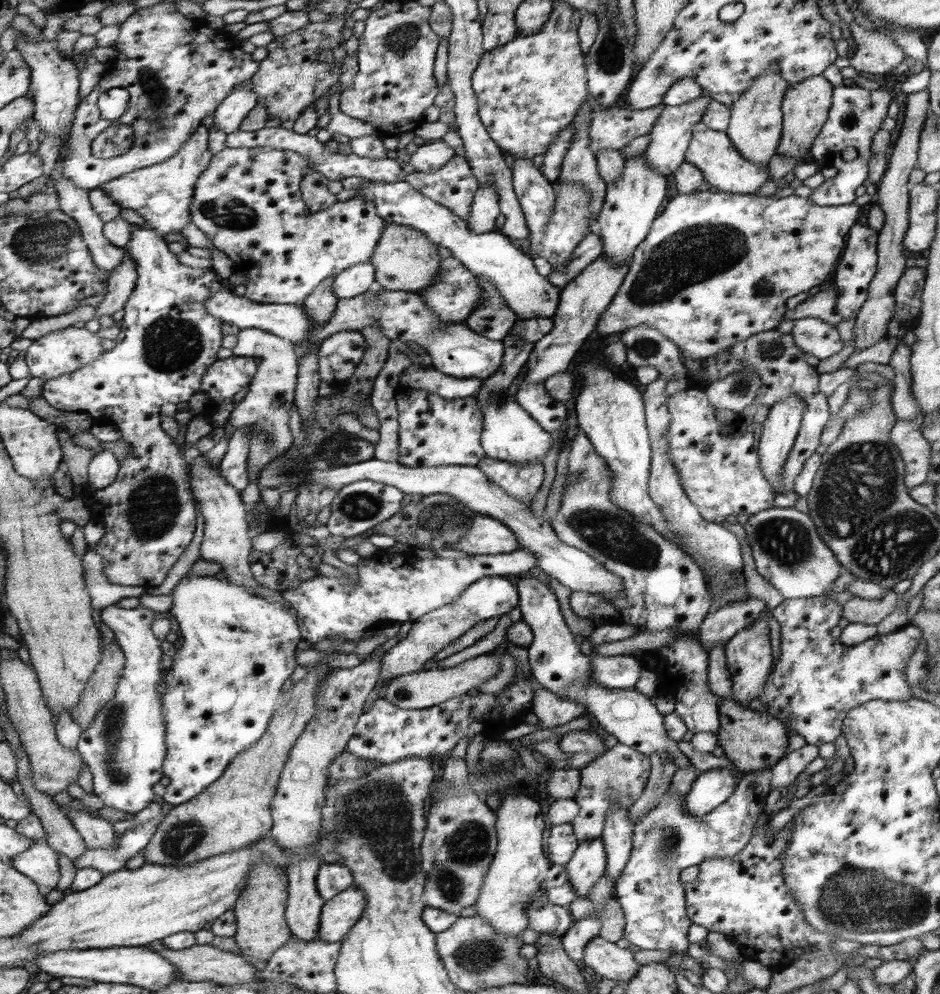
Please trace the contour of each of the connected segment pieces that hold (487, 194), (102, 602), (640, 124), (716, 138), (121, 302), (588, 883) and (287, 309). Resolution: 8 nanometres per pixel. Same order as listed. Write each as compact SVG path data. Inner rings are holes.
M494 186L479 188L473 196L466 224L477 233L492 232L496 230L496 219L500 214L496 188Z
M90 545L82 555L88 564L86 569L86 592L90 595L90 607L93 610L112 606L124 597L139 597L145 590L143 586L122 586L108 580L104 570L104 559Z
M662 103L642 110L630 110L623 105L611 109L597 108L589 122L589 147L593 150L594 154L597 153L598 149L622 150L634 138L651 133L652 127L656 124L664 107L665 104Z
M699 122L693 128L693 136L685 157L686 161L700 169L706 183L716 187L719 191L728 192L732 195L757 193L766 182L771 181L768 166L759 165L744 158L736 150L725 131L708 128L704 122Z
M126 257L122 260L122 264L116 265L109 272L108 287L103 293L104 299L97 306L94 319L86 322L84 330L98 332L101 328L100 316L112 317L115 312L125 309L136 281L136 265Z
M601 836L579 843L565 867L577 896L587 898L607 867L607 852Z
M225 287L205 300L205 307L208 309L210 316L217 317L226 324L234 325L240 330L258 329L271 332L292 344L305 342L311 334L312 322L302 305L295 304L260 304L252 302L244 296L236 295L231 287Z

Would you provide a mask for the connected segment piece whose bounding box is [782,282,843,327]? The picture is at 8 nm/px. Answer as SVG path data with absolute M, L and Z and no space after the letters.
M833 283L824 285L818 293L809 296L794 310L787 310L783 321L796 321L800 318L818 318L823 322L828 322L835 327L843 321L842 316L836 312L836 303L838 298L838 291L835 289Z

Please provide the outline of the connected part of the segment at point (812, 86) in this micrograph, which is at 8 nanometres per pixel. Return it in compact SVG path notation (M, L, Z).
M823 75L811 76L786 89L781 104L783 127L778 154L799 158L800 163L808 160L809 148L814 144L822 125L827 121L832 91L832 84Z

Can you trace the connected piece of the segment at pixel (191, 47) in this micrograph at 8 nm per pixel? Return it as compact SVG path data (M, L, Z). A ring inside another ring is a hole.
M136 9L135 14L130 15L124 22L119 24L119 35L117 41L115 42L117 55L113 58L113 60L110 60L110 62L105 62L105 73L98 81L96 88L94 88L94 90L88 96L85 96L79 102L79 105L76 109L75 119L71 128L71 136L69 136L69 141L67 142L67 148L65 148L65 152L62 152L65 158L61 158L60 156L60 159L58 159L58 163L61 164L61 170L58 172L60 172L62 176L68 177L68 180L72 180L72 182L74 182L78 188L84 188L84 190L89 191L89 200L92 204L92 208L94 208L94 211L98 214L98 216L100 216L100 218L102 218L102 222L105 224L106 222L110 222L110 220L114 220L114 218L117 218L120 215L120 206L115 204L107 194L100 190L100 187L114 178L128 174L128 172L138 171L139 168L153 167L154 165L165 163L168 159L172 159L173 156L181 150L185 142L193 135L193 132L200 127L200 120L202 120L204 116L208 116L208 114L212 114L212 112L216 111L221 102L236 87L252 79L253 76L257 74L258 67L260 66L259 62L254 60L252 55L248 56L246 52L242 52L242 48L240 48L240 42L236 42L236 38L232 38L232 35L228 36L224 28L212 30L212 28L208 26L208 23L206 23L205 19L190 19L186 18L186 16L182 16L182 14L166 14L166 16L138 16L137 12L138 9ZM111 88L125 88L129 92L129 101L126 112L124 112L124 114L122 114L122 116L116 120L106 120L102 118L99 106L97 105L99 94L101 92L106 92L106 90L110 90ZM119 124L127 124L133 128L133 135L135 139L133 140L132 146L128 149L128 152L125 152L124 154L114 158L96 158L91 153L91 142L101 132L104 132L105 128Z

